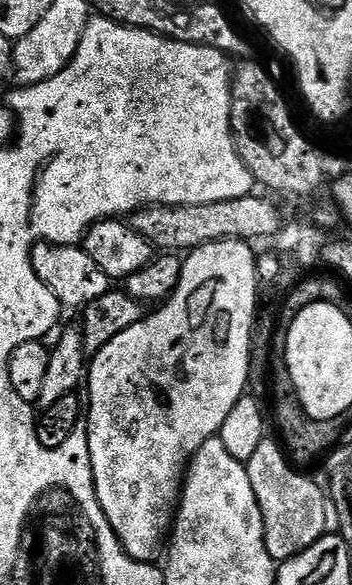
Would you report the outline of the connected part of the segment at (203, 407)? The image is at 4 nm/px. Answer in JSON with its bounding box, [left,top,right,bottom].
[85,238,261,564]

